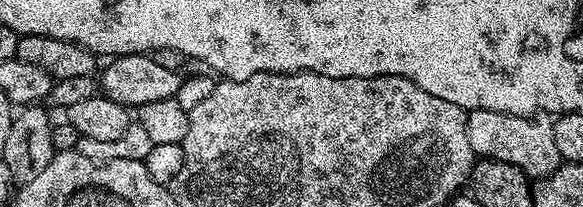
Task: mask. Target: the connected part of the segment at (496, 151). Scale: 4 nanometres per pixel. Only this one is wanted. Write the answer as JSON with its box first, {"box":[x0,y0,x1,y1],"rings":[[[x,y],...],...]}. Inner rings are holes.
{"box":[466,111,562,181],"rings":[[[468,111],[466,137],[470,137],[470,149],[480,159],[497,159],[500,163],[514,165],[522,169],[522,173],[532,181],[539,181],[554,173],[562,162],[558,149],[554,146],[552,123],[540,117]]]}

